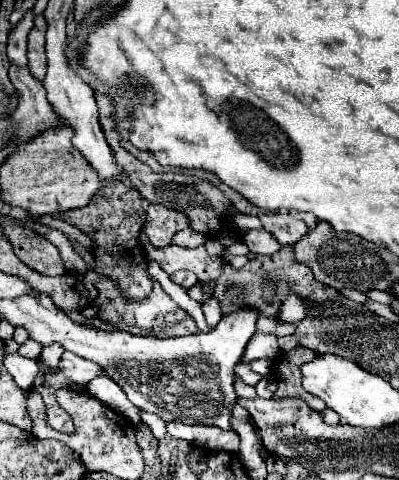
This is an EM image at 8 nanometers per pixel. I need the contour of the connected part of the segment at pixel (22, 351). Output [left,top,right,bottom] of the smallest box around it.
[18,338,42,360]

